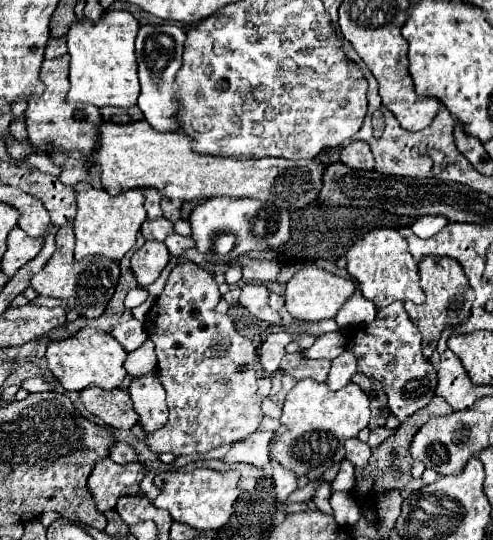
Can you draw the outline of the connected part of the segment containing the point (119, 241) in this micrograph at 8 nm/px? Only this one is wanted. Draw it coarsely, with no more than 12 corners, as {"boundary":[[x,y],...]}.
{"boundary":[[75,186],[75,260],[121,260],[145,222],[143,190]]}

